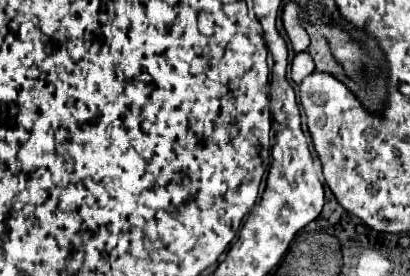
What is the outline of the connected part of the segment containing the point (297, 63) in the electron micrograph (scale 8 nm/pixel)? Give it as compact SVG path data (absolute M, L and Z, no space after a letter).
M308 52L296 54L294 60L292 60L290 72L292 72L292 80L294 80L296 84L300 84L308 74L314 72L314 60L312 60L312 56L310 56Z

